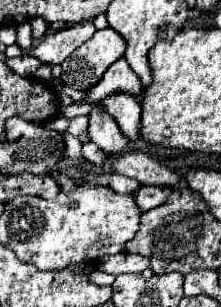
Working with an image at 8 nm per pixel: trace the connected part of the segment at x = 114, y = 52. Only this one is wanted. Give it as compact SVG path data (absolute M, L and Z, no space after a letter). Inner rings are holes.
M111 28L97 30L83 46L79 46L63 64L63 84L89 90L101 80L103 72L125 54L125 40Z

